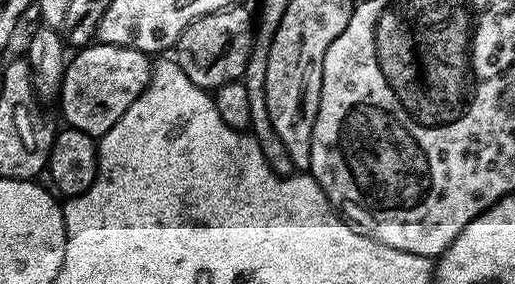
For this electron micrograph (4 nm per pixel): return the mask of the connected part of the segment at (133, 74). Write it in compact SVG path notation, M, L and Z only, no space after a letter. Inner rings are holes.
M92 42L80 47L66 61L63 80L57 95L57 103L63 111L66 127L76 128L85 134L106 136L108 130L137 102L137 98L149 86L153 60L148 53L133 50L129 46L113 46Z

